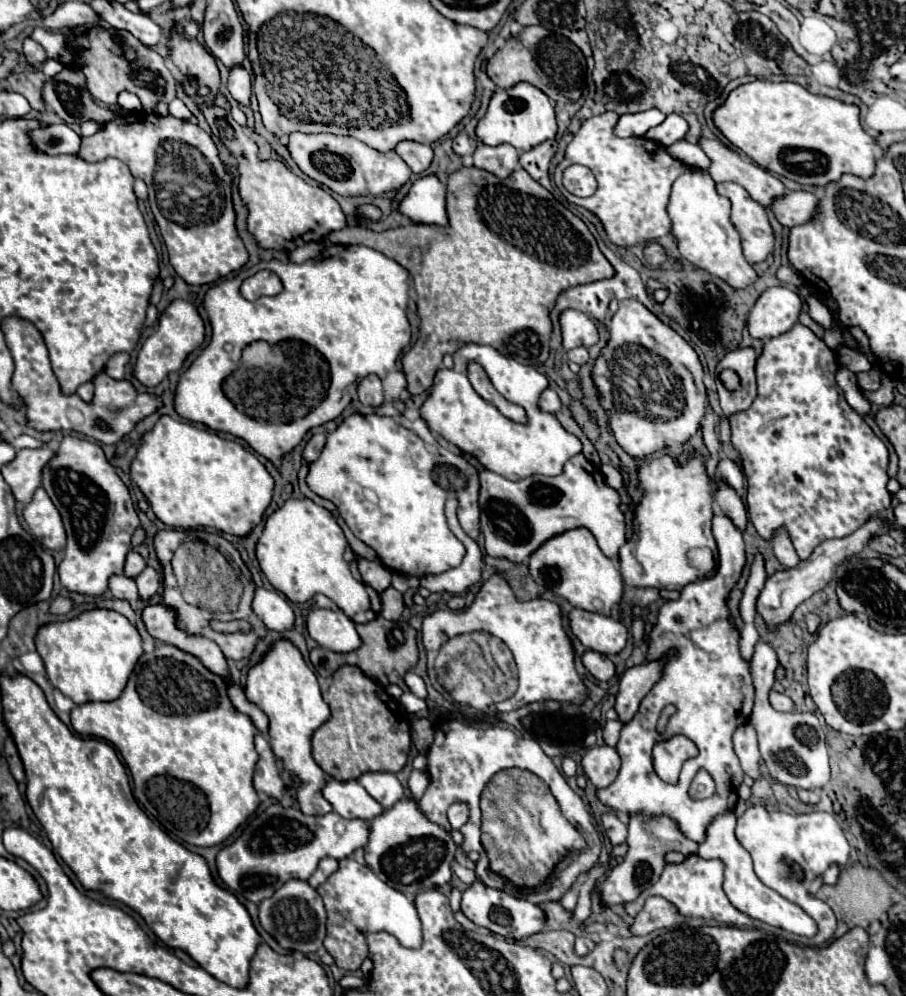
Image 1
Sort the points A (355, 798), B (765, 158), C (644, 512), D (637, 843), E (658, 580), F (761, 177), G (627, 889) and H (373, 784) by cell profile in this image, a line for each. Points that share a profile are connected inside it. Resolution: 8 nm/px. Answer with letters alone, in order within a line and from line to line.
A
B
C E
D G
F
H

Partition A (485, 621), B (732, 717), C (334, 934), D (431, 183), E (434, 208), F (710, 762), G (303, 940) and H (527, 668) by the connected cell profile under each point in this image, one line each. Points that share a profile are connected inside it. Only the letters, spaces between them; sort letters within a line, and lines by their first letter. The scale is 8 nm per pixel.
A H
B F
C
D E
G

